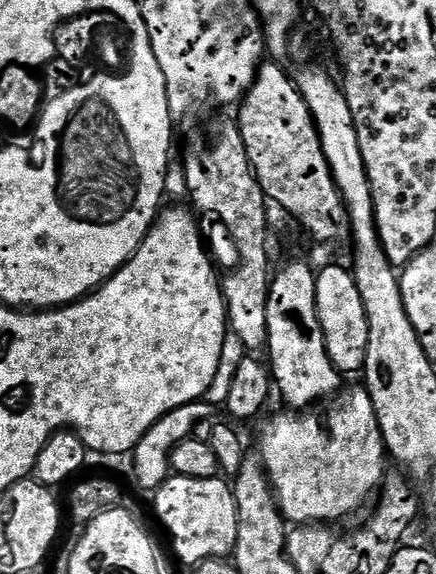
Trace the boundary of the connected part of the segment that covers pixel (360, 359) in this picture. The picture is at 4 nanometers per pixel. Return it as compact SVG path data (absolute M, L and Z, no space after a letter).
M326 267L316 275L316 309L320 317L320 325L324 333L324 341L328 349L328 357L339 373L346 371L361 372L366 366L368 353L368 313L364 313L364 301L360 301L360 289L356 289L356 281L349 270L342 267Z

